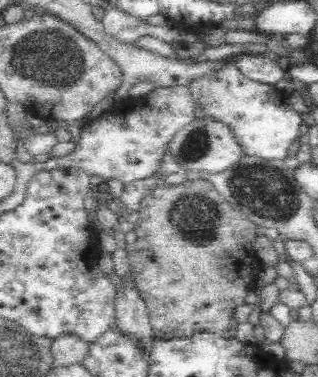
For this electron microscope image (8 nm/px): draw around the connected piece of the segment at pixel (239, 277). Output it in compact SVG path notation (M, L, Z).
M207 179L188 180L180 184L158 183L152 188L146 197L142 199L142 207L140 207L139 220L134 224L134 232L137 234L137 244L130 244L125 249L130 260L130 267L133 270L136 288L139 289L141 297L147 306L147 313L150 325L153 329L154 337L160 339L183 338L200 333L202 330L208 332L216 332L225 338L232 338L236 333L238 322L234 320L234 310L242 303L245 303L244 295L250 289L250 285L254 285L252 281L256 279L256 273L252 267L256 267L256 259L254 254L254 241L261 234L260 227L254 222L250 222L246 218L236 219L236 209L228 203L223 195L220 195L212 182Z

